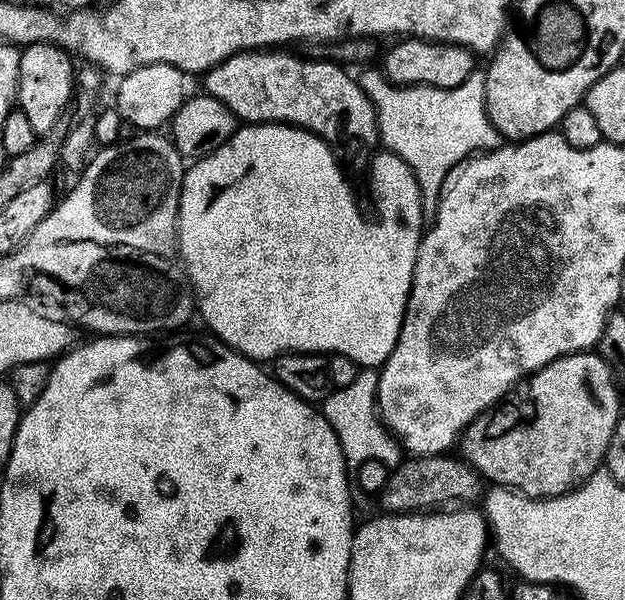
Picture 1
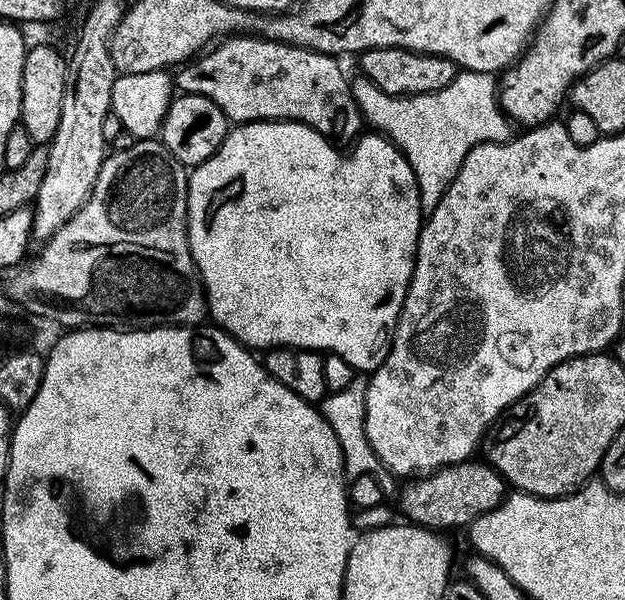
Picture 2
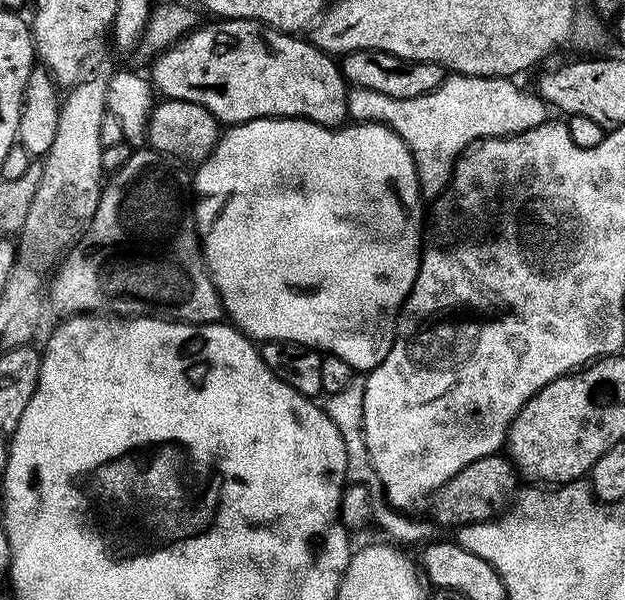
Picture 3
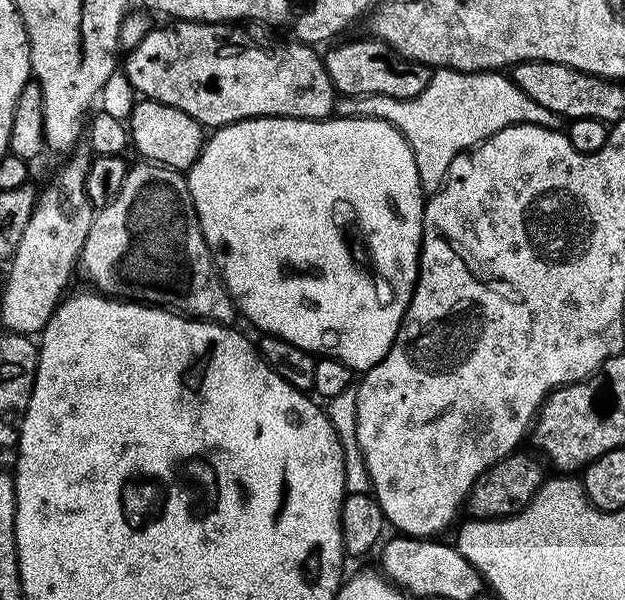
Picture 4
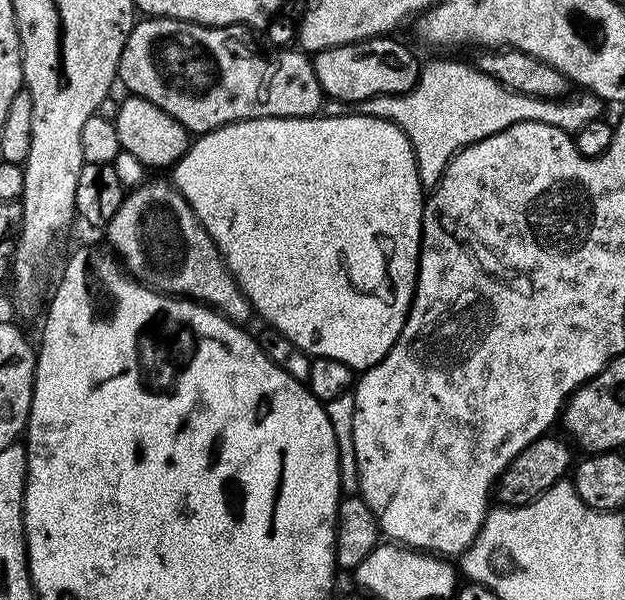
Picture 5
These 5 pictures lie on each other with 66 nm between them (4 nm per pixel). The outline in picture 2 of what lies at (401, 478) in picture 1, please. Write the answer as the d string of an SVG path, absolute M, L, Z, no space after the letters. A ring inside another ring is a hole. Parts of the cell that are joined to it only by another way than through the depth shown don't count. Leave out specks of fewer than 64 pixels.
M469 458L460 464L439 468L437 472L417 475L409 479L400 492L400 512L405 521L422 528L445 530L444 528L467 529L469 524L504 501L506 483L498 469L483 459Z

